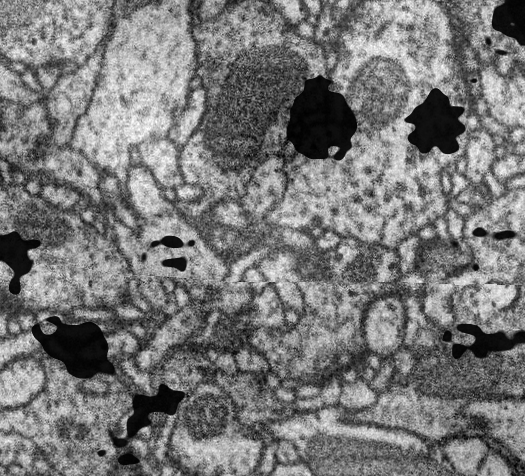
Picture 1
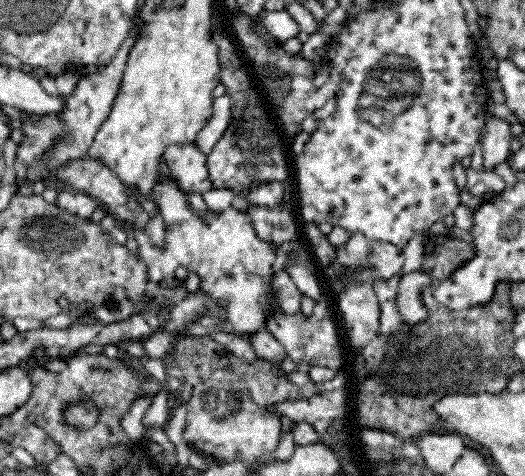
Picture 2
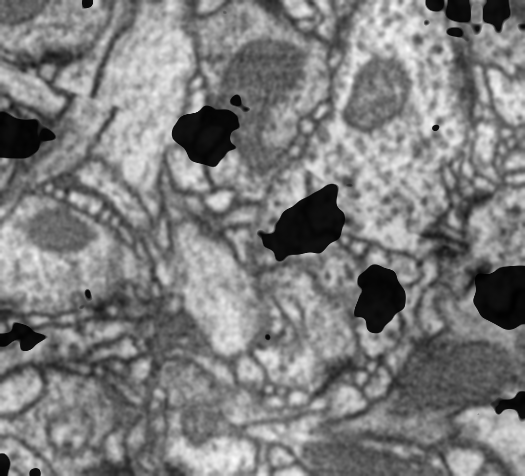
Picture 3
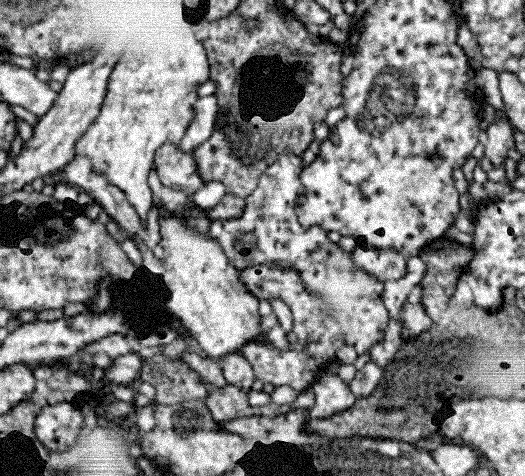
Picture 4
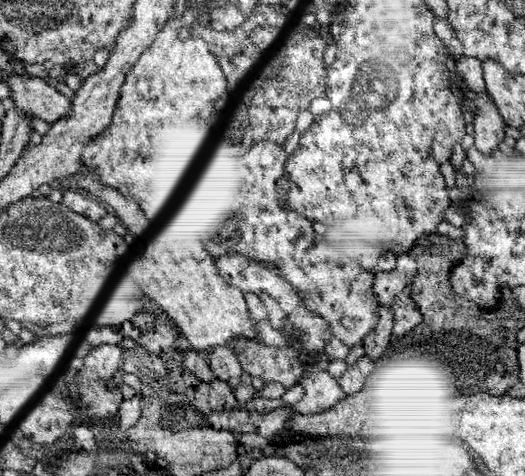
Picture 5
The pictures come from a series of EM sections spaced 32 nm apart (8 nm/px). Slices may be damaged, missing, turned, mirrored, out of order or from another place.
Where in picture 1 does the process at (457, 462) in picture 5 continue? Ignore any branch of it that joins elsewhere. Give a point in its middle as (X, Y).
(466, 455)

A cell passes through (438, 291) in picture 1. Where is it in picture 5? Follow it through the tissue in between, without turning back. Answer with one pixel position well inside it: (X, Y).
(407, 317)

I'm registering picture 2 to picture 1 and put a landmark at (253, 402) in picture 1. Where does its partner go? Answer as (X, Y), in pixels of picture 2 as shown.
(270, 383)

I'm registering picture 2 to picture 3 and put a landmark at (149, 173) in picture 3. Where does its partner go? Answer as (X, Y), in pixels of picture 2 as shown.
(147, 173)

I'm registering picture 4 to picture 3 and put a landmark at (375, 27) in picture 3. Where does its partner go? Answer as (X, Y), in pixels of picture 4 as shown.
(387, 32)

